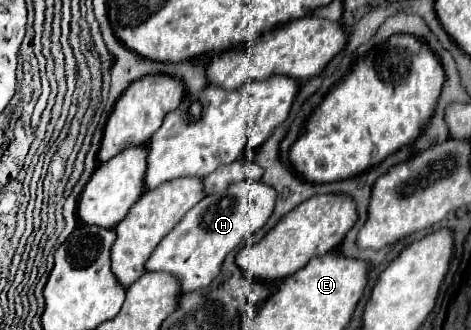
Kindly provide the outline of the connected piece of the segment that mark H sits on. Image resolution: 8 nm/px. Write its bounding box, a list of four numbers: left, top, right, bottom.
[146,180,276,294]

